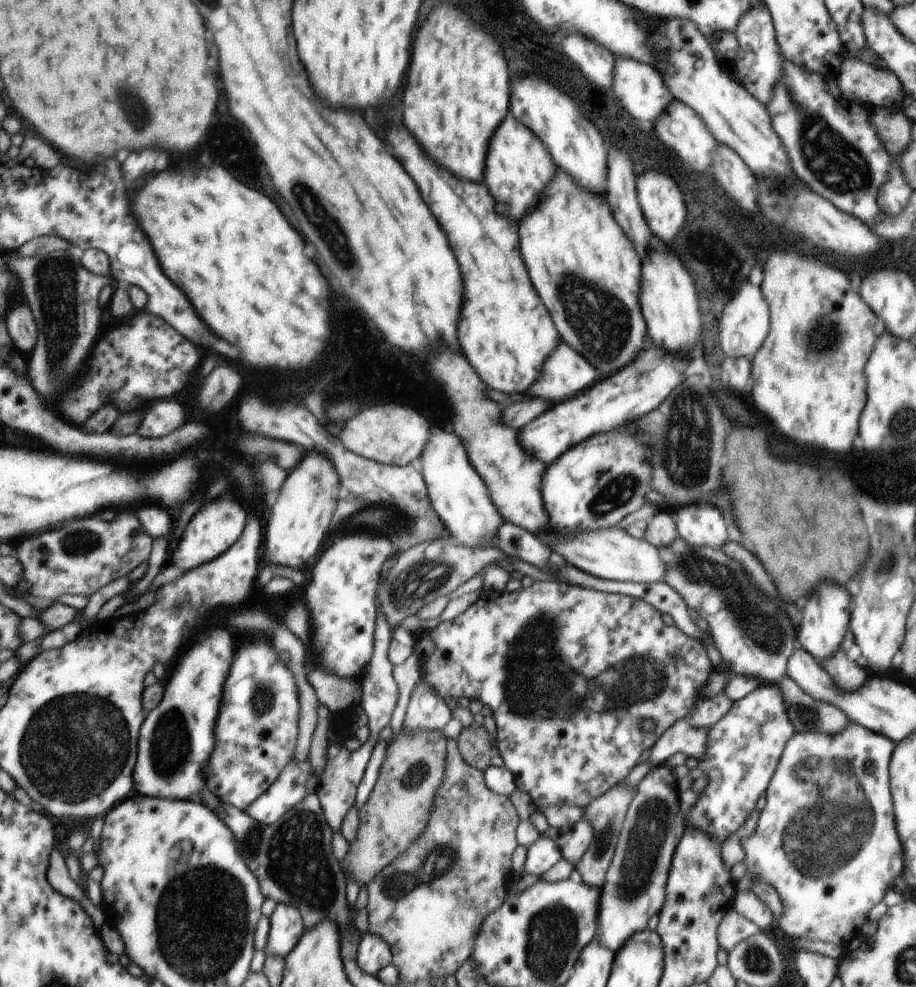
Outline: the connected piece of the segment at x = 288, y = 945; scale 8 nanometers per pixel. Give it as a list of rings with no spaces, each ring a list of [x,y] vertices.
[[[278,903],[270,923],[266,954],[287,958],[306,931],[301,911],[293,904]]]

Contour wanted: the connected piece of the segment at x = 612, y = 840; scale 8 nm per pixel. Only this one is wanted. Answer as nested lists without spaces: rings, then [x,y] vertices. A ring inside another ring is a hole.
[[[617,784],[617,788],[609,788],[609,792],[593,800],[593,804],[583,807],[583,816],[591,828],[593,828],[593,838],[585,852],[581,854],[581,859],[577,860],[574,869],[581,876],[581,881],[591,886],[591,888],[601,889],[607,877],[608,868],[611,866],[612,856],[615,854],[616,843],[619,839],[624,817],[627,808],[631,806],[632,797],[635,795],[635,787],[629,784]]]

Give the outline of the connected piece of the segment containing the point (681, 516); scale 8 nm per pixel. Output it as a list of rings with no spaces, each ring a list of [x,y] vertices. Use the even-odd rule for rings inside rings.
[[[691,504],[669,510],[675,519],[679,539],[693,546],[719,550],[727,542],[721,512],[711,504]]]

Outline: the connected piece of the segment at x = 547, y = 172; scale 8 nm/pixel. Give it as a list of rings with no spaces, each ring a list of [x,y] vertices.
[[[511,114],[509,120],[497,128],[493,144],[489,144],[489,172],[485,172],[485,184],[497,202],[509,202],[509,216],[513,220],[519,220],[527,208],[541,200],[543,186],[547,187],[555,177],[555,162],[549,158],[547,150],[540,138]]]

